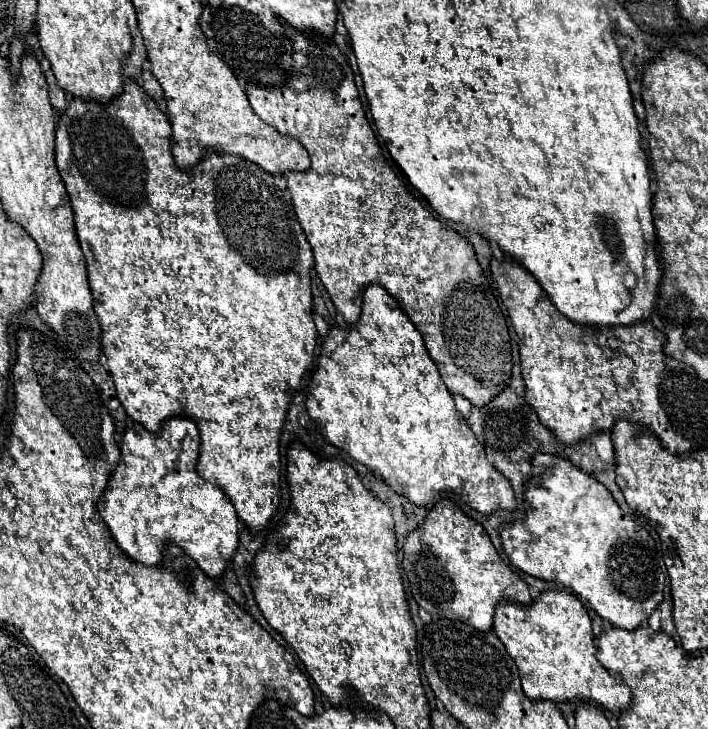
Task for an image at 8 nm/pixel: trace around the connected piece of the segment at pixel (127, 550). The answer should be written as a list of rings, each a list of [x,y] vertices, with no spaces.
[[[171,417],[161,433],[149,433],[143,425],[133,425],[125,431],[121,443],[121,461],[113,471],[97,509],[107,523],[113,541],[123,553],[141,565],[159,565],[167,545],[177,545],[197,563],[197,567],[211,579],[225,575],[229,561],[239,547],[239,519],[233,503],[213,483],[199,477],[195,465],[199,459],[199,429],[185,417]]]

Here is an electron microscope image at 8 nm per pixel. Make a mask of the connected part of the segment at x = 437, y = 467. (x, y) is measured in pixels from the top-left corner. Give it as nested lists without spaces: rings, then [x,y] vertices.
[[[381,285],[367,287],[359,323],[347,329],[333,327],[329,337],[323,339],[317,371],[307,387],[307,411],[319,425],[325,441],[347,451],[369,471],[379,473],[395,493],[419,507],[427,507],[441,493],[455,493],[457,499],[485,515],[499,509],[517,509],[511,483],[487,461],[483,445],[455,409],[453,397],[429,357],[419,331]]]

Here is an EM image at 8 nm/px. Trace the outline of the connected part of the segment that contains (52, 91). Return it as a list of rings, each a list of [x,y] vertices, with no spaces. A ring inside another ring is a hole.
[[[45,71],[45,79],[47,79],[47,83],[49,83],[49,99],[51,99],[53,109],[55,109],[57,113],[65,113],[65,111],[67,111],[67,99],[65,99],[65,93],[57,87],[53,71]]]

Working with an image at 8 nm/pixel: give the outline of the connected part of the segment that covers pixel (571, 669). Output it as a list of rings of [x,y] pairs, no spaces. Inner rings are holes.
[[[545,591],[537,601],[531,605],[521,605],[513,599],[503,599],[495,607],[495,621],[493,631],[505,645],[507,653],[513,657],[519,675],[523,693],[529,701],[553,701],[553,703],[569,703],[569,701],[595,701],[599,707],[619,713],[629,709],[631,705],[631,691],[621,681],[621,677],[609,673],[595,657],[595,637],[591,631],[591,617],[585,605],[567,591]]]

